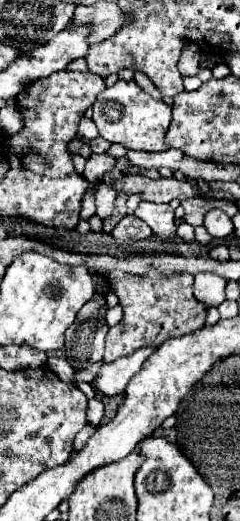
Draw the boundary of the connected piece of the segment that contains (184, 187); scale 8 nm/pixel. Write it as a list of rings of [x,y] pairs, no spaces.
[[[124,175],[124,178],[115,184],[114,189],[126,190],[126,194],[140,192],[142,198],[150,202],[170,202],[174,198],[184,200],[192,196],[206,196],[198,188],[192,188],[186,180],[176,180],[174,176],[150,180],[146,176]]]

